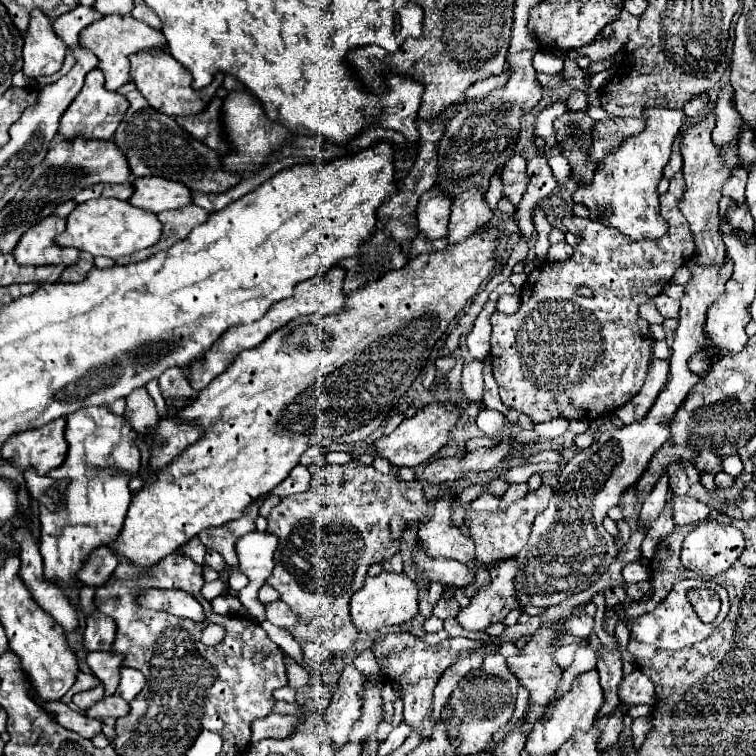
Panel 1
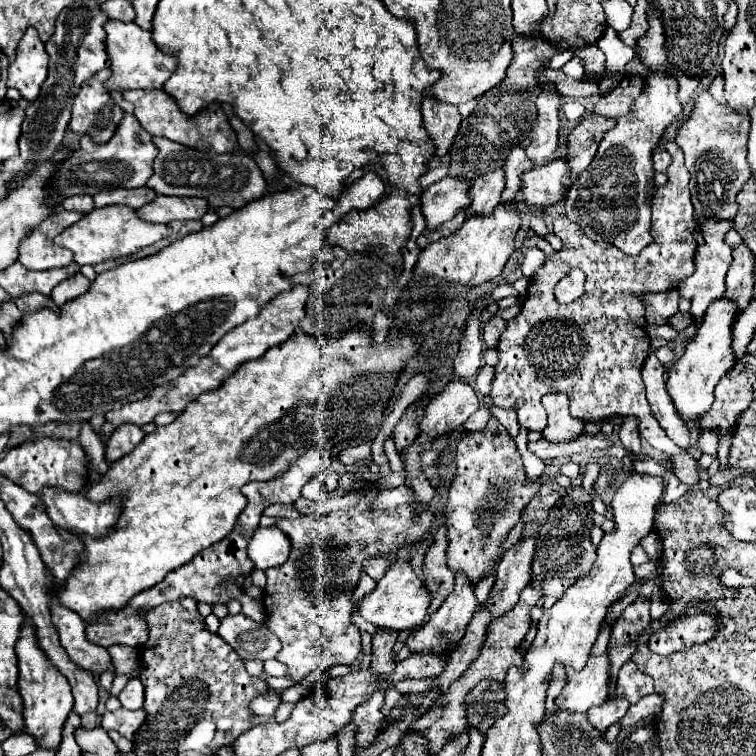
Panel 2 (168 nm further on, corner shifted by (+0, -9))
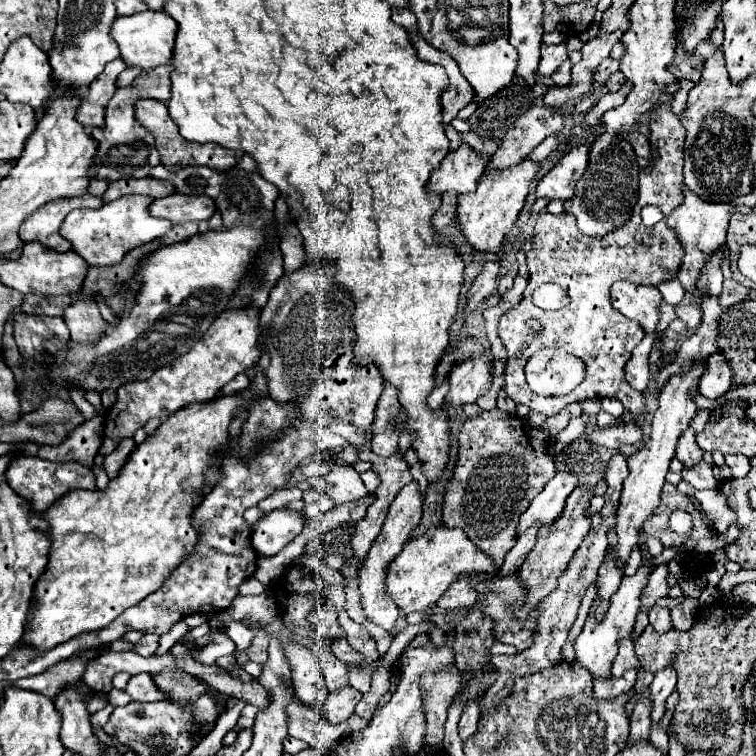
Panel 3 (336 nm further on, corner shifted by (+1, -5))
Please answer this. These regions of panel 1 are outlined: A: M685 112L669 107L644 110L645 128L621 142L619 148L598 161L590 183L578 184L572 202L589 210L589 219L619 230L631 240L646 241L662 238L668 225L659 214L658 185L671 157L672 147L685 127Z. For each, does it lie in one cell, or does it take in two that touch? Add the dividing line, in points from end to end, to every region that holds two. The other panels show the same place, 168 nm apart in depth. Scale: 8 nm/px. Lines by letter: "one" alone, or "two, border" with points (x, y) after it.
A: one

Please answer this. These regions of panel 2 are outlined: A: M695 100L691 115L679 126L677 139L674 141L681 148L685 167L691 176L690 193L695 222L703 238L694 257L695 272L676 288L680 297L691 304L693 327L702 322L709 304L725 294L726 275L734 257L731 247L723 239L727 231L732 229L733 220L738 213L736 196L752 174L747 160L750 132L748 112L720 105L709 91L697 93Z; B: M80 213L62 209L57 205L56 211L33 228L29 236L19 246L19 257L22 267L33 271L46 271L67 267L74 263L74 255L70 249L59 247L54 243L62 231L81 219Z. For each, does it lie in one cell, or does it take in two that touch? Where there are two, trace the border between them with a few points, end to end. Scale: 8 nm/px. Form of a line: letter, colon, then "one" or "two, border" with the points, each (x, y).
A: two, border (696, 218), (714, 219), (732, 220)
B: one

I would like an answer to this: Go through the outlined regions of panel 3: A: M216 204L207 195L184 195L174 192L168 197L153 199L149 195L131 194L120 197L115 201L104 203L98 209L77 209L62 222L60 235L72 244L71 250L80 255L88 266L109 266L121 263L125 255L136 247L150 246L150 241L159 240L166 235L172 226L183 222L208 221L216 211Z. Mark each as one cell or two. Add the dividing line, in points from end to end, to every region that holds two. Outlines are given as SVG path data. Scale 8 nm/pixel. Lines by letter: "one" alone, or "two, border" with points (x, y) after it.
A: two, border (154, 199), (148, 207), (149, 211), (154, 216), (165, 217), (173, 224)

